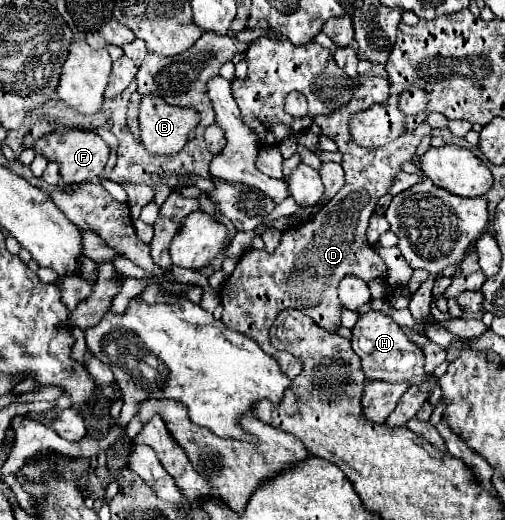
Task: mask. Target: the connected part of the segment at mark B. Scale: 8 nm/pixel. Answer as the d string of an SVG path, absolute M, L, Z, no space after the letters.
M143 96L139 106L141 144L149 154L171 156L187 144L187 134L199 124L193 108L177 108L157 96Z

